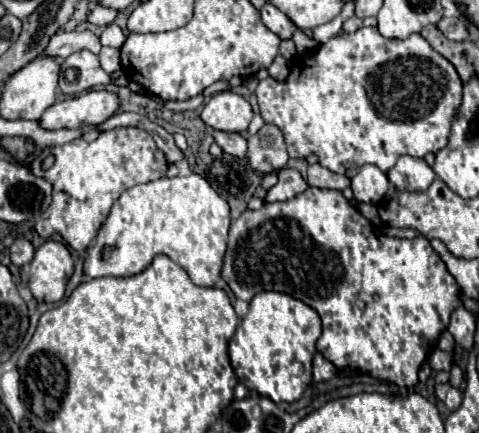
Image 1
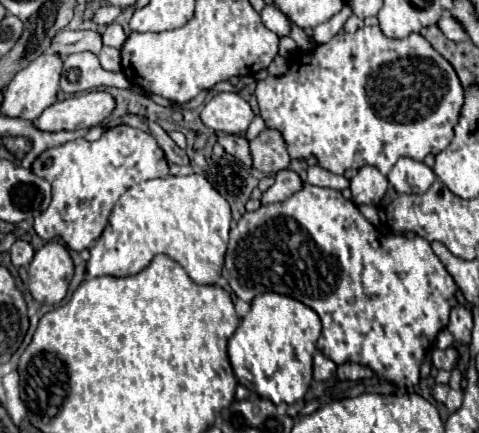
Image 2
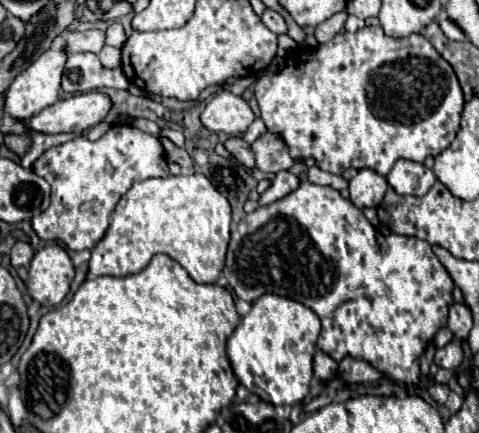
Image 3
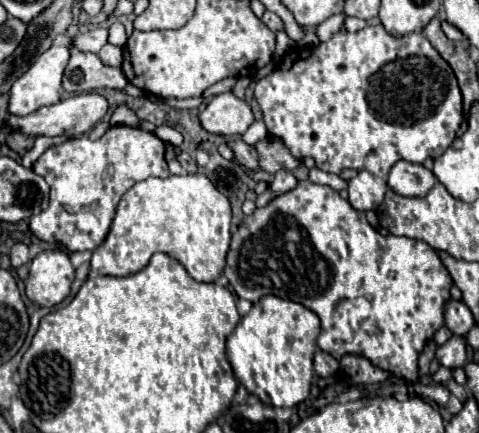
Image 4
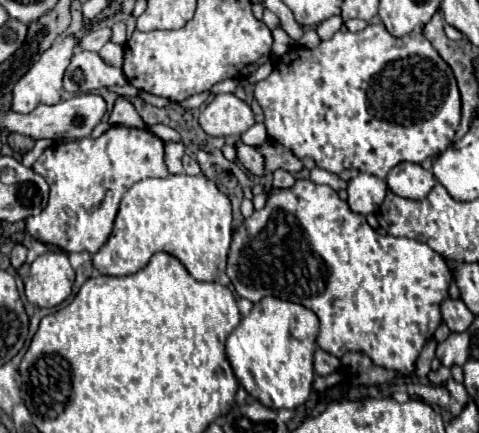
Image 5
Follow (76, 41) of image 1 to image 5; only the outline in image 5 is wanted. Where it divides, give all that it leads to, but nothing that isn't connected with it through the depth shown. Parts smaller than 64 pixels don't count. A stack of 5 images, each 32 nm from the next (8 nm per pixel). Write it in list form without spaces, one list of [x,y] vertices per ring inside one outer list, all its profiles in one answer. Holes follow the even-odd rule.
[[[100,26],[100,28],[94,28],[94,30],[90,30],[90,32],[86,32],[86,34],[82,34],[80,38],[78,38],[78,46],[82,48],[82,50],[90,50],[90,52],[98,52],[108,40],[110,40],[110,28],[106,28],[106,26]]]

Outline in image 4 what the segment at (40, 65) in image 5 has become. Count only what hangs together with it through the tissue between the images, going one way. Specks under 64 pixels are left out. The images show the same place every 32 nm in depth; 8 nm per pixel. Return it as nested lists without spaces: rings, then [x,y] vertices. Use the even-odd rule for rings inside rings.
[[[68,40],[64,42],[56,42],[52,48],[48,48],[10,88],[10,100],[8,100],[8,112],[14,116],[28,116],[32,112],[36,112],[42,106],[50,106],[56,104],[60,100],[60,92],[62,92],[62,74],[64,68],[68,64],[70,58],[70,48],[68,48]]]

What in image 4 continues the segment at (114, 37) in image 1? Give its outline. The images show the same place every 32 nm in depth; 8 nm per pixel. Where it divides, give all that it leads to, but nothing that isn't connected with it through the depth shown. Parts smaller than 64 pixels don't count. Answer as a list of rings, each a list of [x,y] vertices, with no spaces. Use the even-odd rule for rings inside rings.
[[[114,22],[108,28],[108,42],[114,46],[120,46],[120,48],[126,44],[126,32],[124,32],[124,26],[120,22]]]

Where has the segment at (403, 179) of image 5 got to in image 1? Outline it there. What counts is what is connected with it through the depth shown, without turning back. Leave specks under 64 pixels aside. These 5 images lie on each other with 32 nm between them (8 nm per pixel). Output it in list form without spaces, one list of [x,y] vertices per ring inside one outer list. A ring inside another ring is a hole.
[[[400,156],[396,166],[388,170],[388,180],[400,192],[422,192],[434,178],[434,170],[422,158],[414,156]]]

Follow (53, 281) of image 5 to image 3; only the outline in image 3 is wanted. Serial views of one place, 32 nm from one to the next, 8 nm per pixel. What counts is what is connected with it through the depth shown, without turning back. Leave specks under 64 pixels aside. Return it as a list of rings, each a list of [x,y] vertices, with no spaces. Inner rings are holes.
[[[50,244],[40,248],[28,268],[28,292],[42,306],[56,306],[64,300],[74,278],[74,266],[68,252]]]

